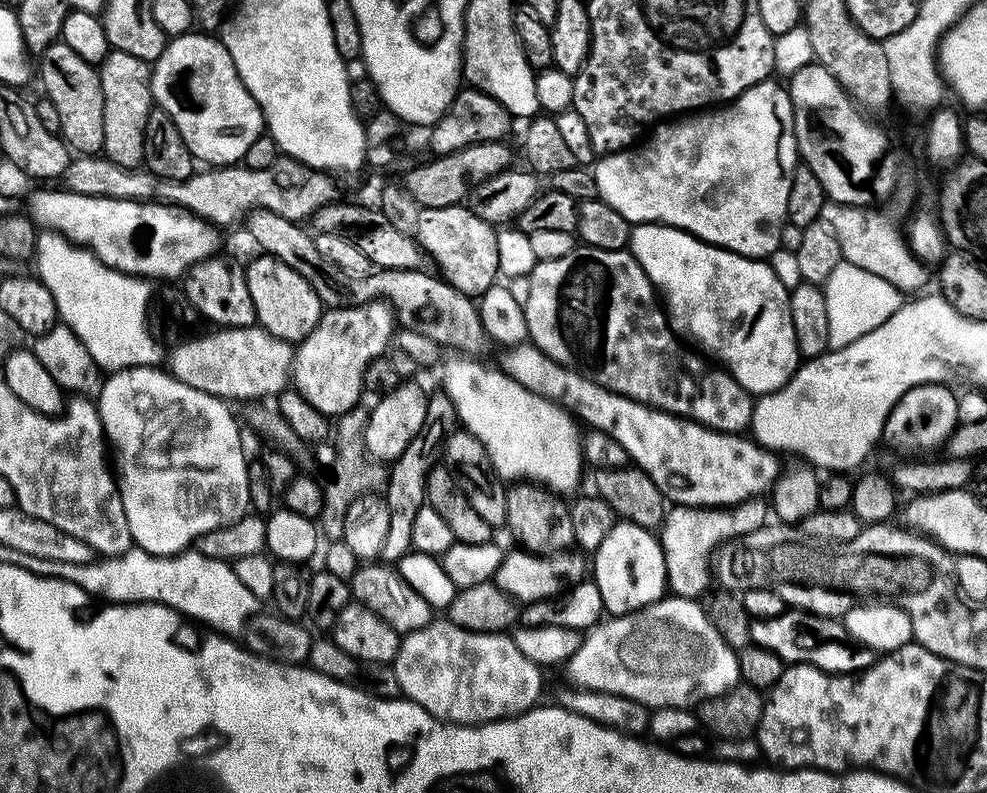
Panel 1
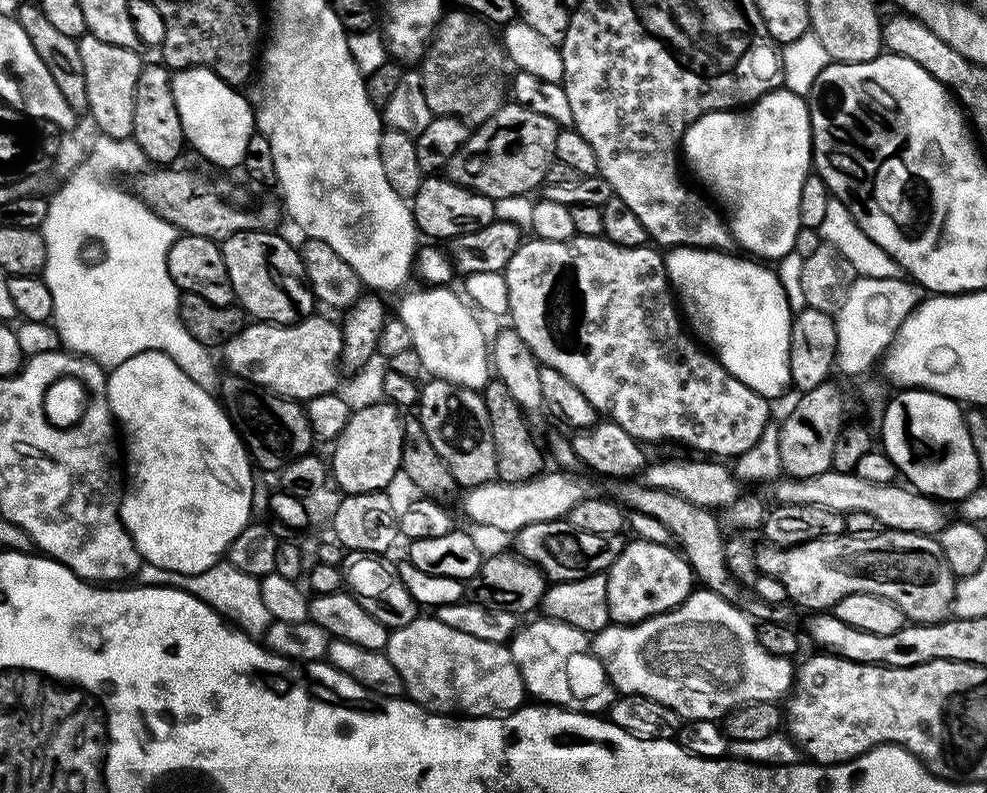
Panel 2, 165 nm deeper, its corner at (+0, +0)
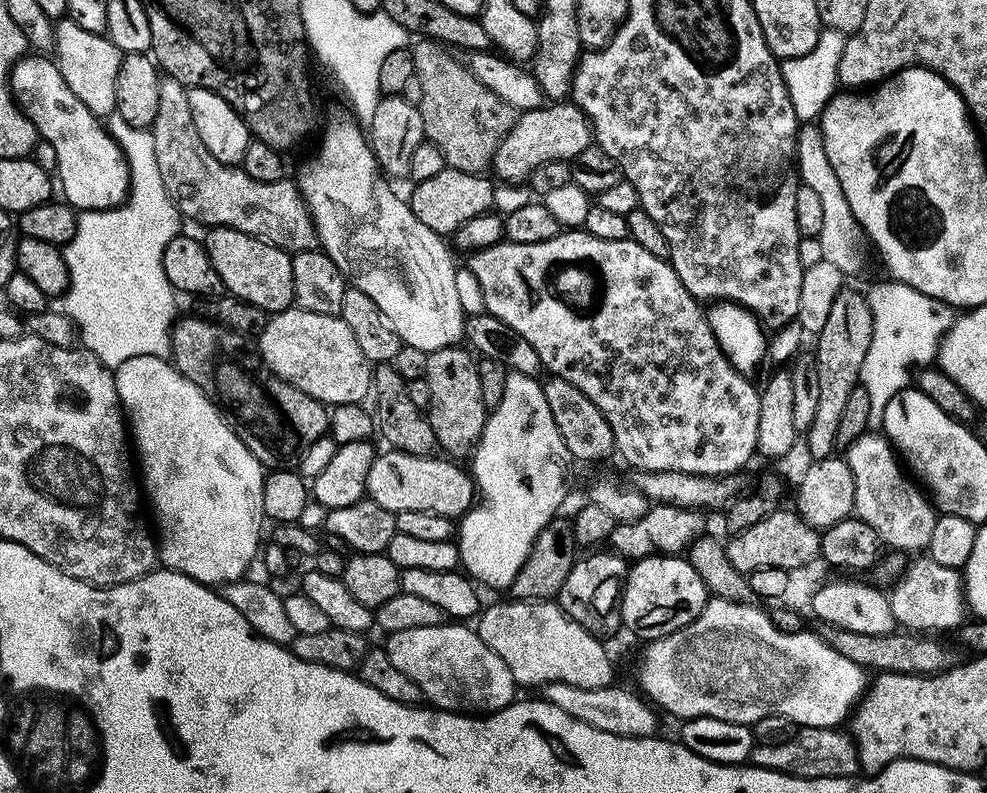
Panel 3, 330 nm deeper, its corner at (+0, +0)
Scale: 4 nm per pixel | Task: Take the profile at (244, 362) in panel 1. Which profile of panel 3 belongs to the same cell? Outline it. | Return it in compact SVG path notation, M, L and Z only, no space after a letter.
M295 306L285 308L282 312L269 315L268 325L258 337L258 351L265 368L271 370L278 378L285 380L290 386L310 394L310 398L321 400L325 406L359 404L367 401L367 396L369 399L373 391L373 365L363 356L353 331L340 316L314 314L310 310L302 310Z

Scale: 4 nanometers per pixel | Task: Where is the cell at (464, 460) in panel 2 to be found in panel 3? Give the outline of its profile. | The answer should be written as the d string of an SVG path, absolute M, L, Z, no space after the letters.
M464 346L439 348L428 353L426 358L424 379L430 384L430 406L426 415L430 426L434 426L434 436L440 443L440 452L452 458L467 457L476 447L490 411L482 398L477 363L477 357Z

